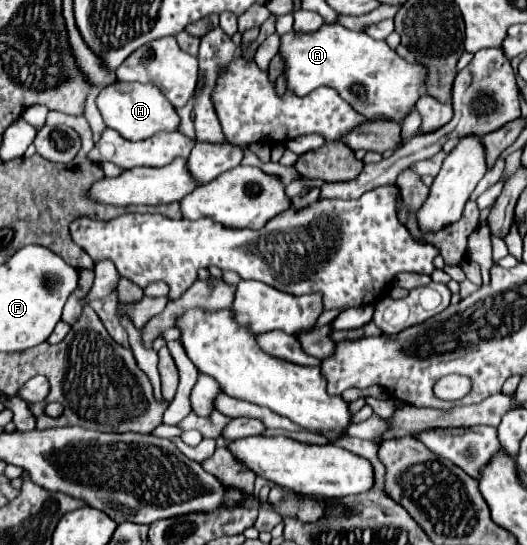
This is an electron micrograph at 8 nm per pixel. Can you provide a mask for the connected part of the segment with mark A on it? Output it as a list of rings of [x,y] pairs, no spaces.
[[[323,24],[315,32],[291,30],[287,34],[281,34],[279,56],[283,60],[283,78],[285,78],[289,92],[307,96],[311,90],[315,90],[319,86],[331,86],[339,92],[339,96],[345,102],[349,102],[357,112],[361,112],[369,118],[387,116],[393,122],[401,122],[407,116],[407,112],[415,106],[419,96],[423,94],[425,66],[409,64],[395,50],[391,50],[385,42],[377,42],[377,40],[369,38],[369,34],[349,30],[341,24]]]

